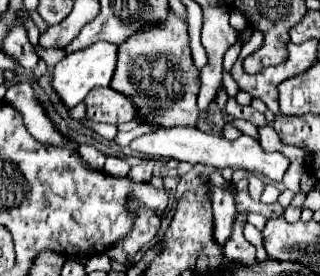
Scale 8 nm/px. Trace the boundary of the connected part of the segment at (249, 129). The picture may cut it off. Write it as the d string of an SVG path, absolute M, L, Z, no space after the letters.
M236 119L236 121L230 121L226 123L232 124L236 128L238 128L243 134L251 136L257 140L259 139L258 130L251 122L242 119Z

